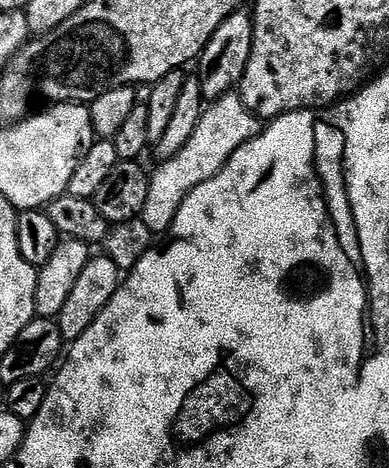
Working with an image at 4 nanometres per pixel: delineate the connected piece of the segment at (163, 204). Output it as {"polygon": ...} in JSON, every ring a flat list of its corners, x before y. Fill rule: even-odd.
{"polygon":[[227,94,211,101,200,116,198,126,190,134,190,140,174,154,174,158,161,160,150,176,150,194,146,194,146,206,140,211,139,219,154,234,167,233,171,229,174,218,182,206,182,202,194,190,194,186,202,186,210,178,214,178,226,161,248,141,262,131,262,121,254,115,242,102,238,94]]}

